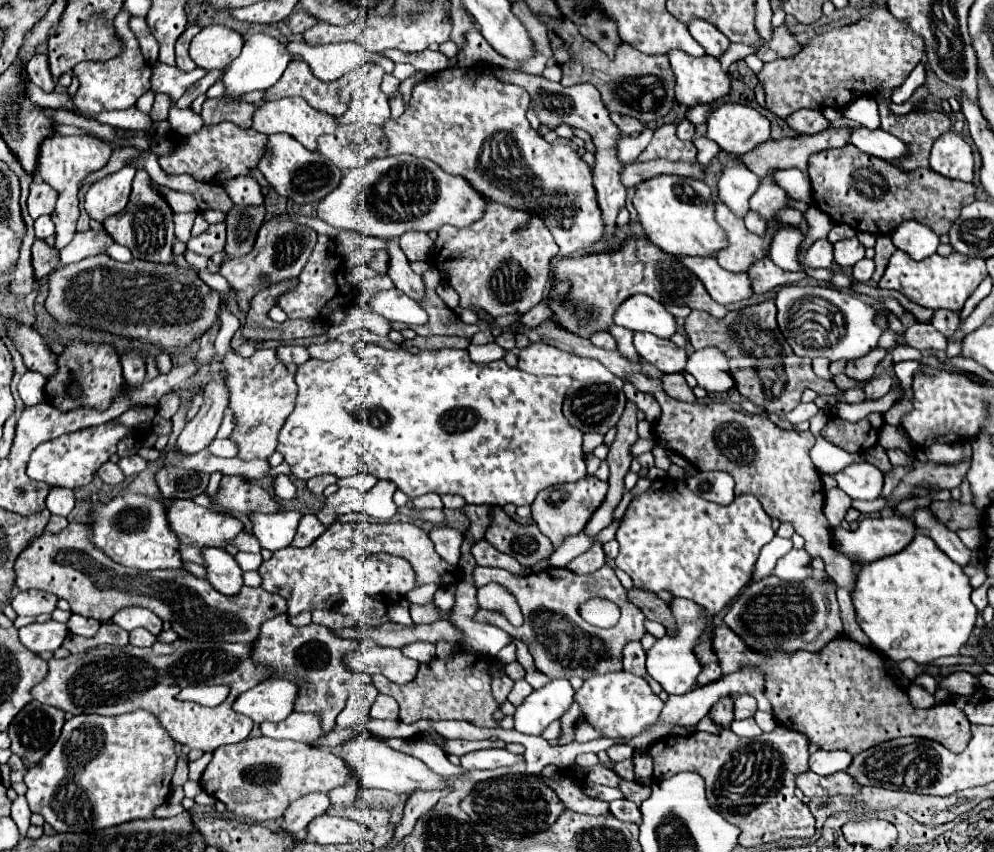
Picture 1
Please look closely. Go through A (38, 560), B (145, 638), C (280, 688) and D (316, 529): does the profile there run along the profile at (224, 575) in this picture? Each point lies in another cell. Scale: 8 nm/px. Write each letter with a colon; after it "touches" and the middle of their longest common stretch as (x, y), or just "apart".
A: touches (220, 591)
B: apart
C: apart
D: apart

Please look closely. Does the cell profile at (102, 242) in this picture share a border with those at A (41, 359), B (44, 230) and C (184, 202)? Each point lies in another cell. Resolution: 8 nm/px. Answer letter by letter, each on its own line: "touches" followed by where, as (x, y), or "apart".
A: apart
B: apart
C: apart

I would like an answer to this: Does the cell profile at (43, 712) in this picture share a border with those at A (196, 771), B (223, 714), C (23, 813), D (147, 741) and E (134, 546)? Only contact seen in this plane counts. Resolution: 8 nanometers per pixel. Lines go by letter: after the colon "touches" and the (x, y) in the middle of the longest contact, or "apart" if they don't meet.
A: apart
B: touches (49, 705)
C: apart
D: touches (50, 749)
E: apart

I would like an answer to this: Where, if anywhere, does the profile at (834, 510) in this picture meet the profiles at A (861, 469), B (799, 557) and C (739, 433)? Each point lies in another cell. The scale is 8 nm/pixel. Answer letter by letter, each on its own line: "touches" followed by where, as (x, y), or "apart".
A: touches (845, 492)
B: apart
C: touches (823, 512)

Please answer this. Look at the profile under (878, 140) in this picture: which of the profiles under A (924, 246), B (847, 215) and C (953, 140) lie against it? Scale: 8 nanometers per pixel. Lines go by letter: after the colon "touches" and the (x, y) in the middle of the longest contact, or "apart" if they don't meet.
A: apart
B: touches (869, 154)
C: apart

